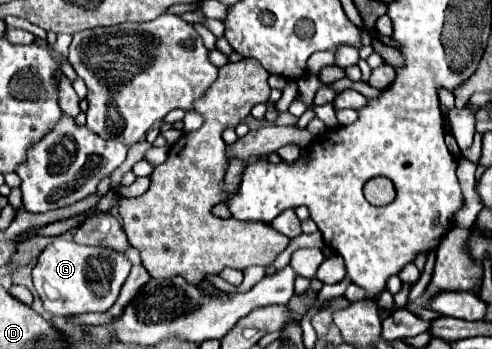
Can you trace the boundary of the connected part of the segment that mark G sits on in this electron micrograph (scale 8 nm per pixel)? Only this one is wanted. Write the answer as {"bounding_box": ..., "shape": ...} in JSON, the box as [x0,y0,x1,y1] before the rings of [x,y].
{"bounding_box":[33,239,131,315],"shape":[[[55,239],[37,259],[33,267],[33,285],[39,293],[43,307],[51,315],[81,315],[107,311],[119,297],[119,291],[131,271],[127,255],[105,251],[103,247],[83,247],[73,241]]]}

